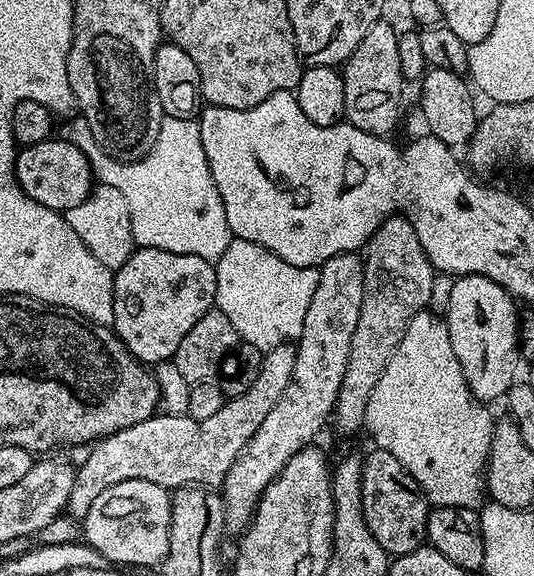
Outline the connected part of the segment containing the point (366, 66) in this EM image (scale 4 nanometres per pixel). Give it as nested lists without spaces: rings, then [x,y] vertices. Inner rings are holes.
[[[388,20],[376,21],[363,35],[363,43],[344,62],[343,95],[345,96],[344,120],[367,131],[376,137],[388,138],[389,132],[397,125],[401,117],[401,88],[407,85],[405,77],[399,71],[399,33],[387,23]]]

